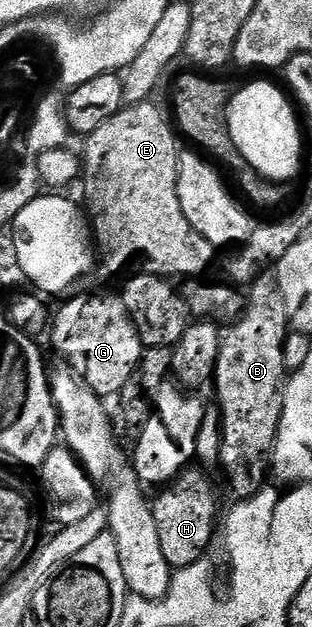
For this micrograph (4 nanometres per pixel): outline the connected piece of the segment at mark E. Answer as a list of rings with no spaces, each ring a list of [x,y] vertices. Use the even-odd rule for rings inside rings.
[[[155,102],[133,104],[113,114],[109,122],[101,122],[97,130],[86,133],[84,140],[87,141],[81,151],[82,203],[89,217],[98,263],[102,267],[104,264],[111,272],[164,278],[199,278],[204,275],[202,272],[210,270],[217,256],[215,247],[201,234],[197,234],[197,230],[193,230],[189,218],[185,218],[185,210],[181,210],[181,198],[177,194],[180,137],[172,121],[168,117],[167,120]]]

